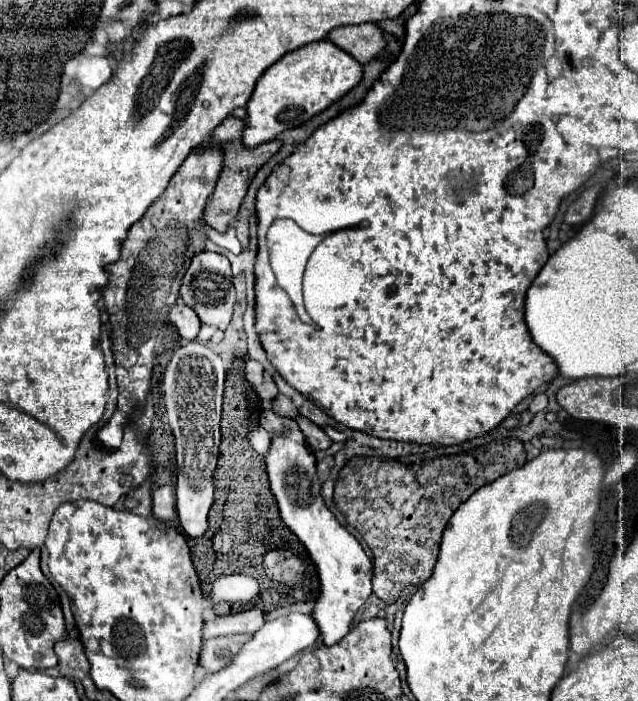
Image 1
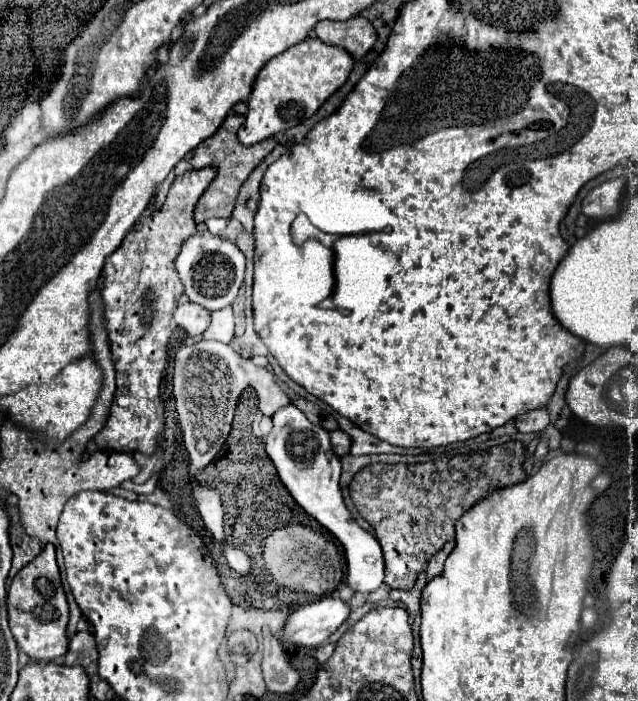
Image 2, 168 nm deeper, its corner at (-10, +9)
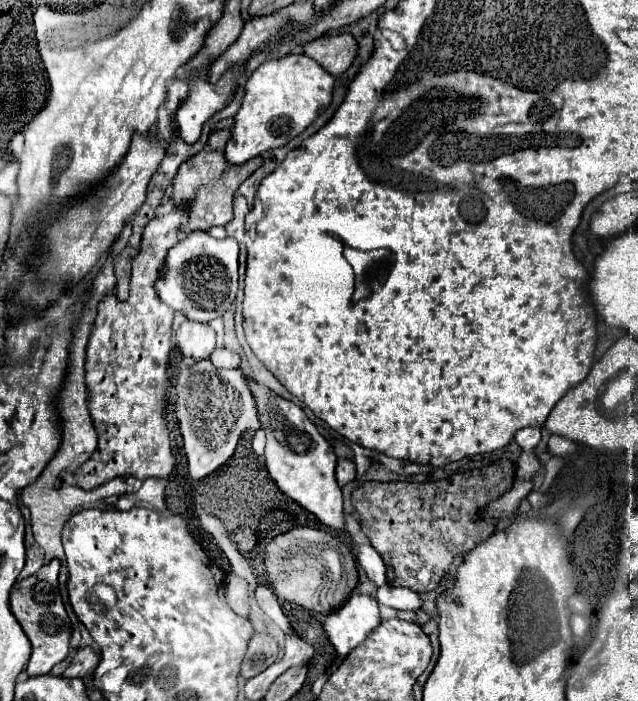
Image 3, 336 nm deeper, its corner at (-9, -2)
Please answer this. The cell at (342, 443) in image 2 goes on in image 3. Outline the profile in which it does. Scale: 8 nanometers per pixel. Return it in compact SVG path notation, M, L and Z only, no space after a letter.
M339 458L337 460L337 480L339 480L339 484L345 486L353 478L355 478L355 464L347 458Z

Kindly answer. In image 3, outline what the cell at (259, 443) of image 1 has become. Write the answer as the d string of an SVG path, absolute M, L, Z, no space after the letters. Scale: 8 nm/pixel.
M259 428L257 432L255 432L255 436L253 436L253 452L257 454L257 458L263 462L263 448L265 448L266 436L265 430L263 428Z

